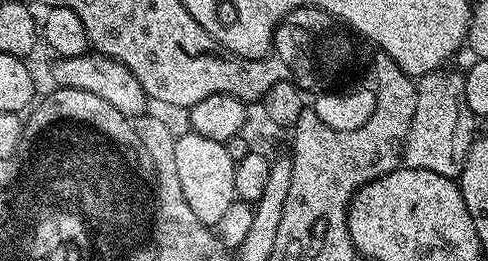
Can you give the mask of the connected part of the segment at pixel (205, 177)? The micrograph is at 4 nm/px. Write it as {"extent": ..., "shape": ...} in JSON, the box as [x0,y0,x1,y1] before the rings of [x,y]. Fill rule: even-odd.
{"extent":[175,131,237,227],"shape":[[[190,131],[185,135],[176,136],[175,158],[177,159],[177,179],[181,183],[181,193],[185,195],[185,203],[193,210],[193,215],[201,219],[201,223],[218,227],[225,215],[225,210],[237,200],[235,195],[235,162],[229,157],[224,142],[205,139],[205,135],[197,135]]]}

